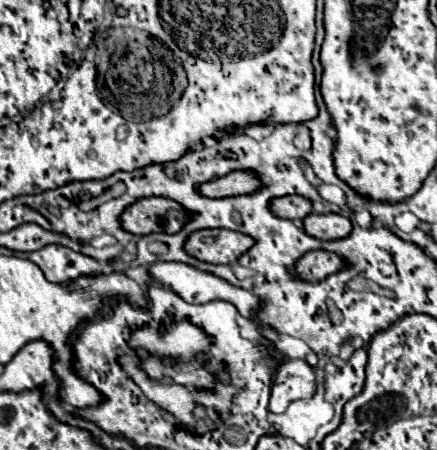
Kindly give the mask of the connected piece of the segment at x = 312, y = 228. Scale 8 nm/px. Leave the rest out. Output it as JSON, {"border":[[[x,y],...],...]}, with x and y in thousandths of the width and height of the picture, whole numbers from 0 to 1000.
{"border":[[[707,476],[693,489],[693,507],[730,533],[776,533],[803,520],[808,498],[789,476]]]}

